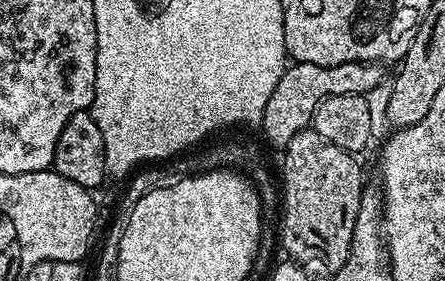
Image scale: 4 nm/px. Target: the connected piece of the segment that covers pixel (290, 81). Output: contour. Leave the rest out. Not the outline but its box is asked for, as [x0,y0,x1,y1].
[259,62,386,148]

